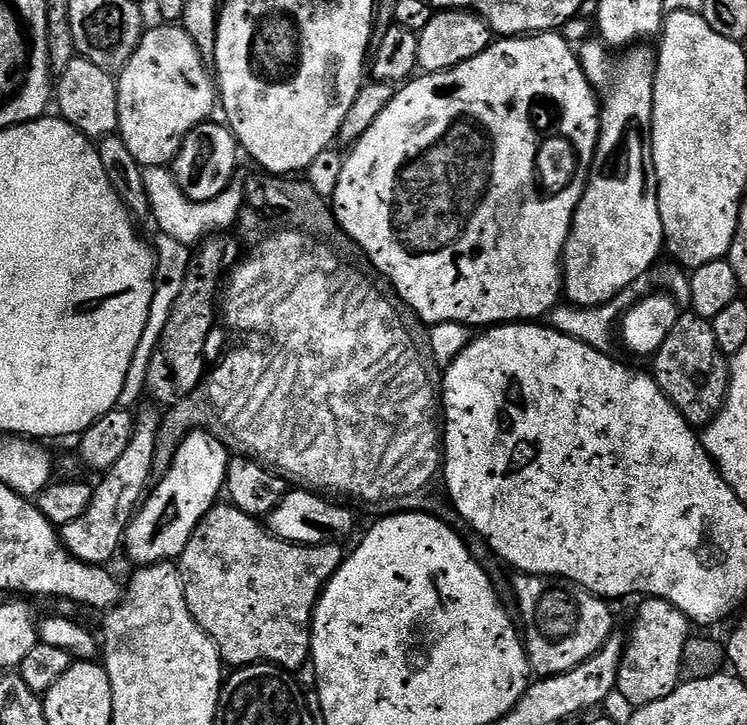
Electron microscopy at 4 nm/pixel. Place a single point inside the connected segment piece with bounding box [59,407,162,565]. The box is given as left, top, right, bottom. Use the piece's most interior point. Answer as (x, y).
(94, 538)

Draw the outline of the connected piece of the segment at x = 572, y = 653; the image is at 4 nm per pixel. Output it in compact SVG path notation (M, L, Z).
M527 574L513 575L511 582L520 607L518 620L522 625L522 639L528 662L537 677L568 672L590 658L613 635L609 601L593 592L587 592L580 585L570 580L561 580L559 576Z

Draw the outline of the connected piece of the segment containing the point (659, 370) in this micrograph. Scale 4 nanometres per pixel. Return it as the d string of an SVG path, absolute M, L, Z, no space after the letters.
M691 310L681 311L674 322L674 330L666 334L666 342L662 342L652 362L650 372L662 394L666 394L668 401L688 419L689 424L707 426L720 412L728 396L730 360L714 338L712 321L703 320Z

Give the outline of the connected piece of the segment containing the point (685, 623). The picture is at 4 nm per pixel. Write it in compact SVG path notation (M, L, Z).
M648 598L636 612L632 633L627 633L624 657L618 670L616 692L624 695L632 706L658 702L681 683L682 646L690 635L690 621L670 602Z

